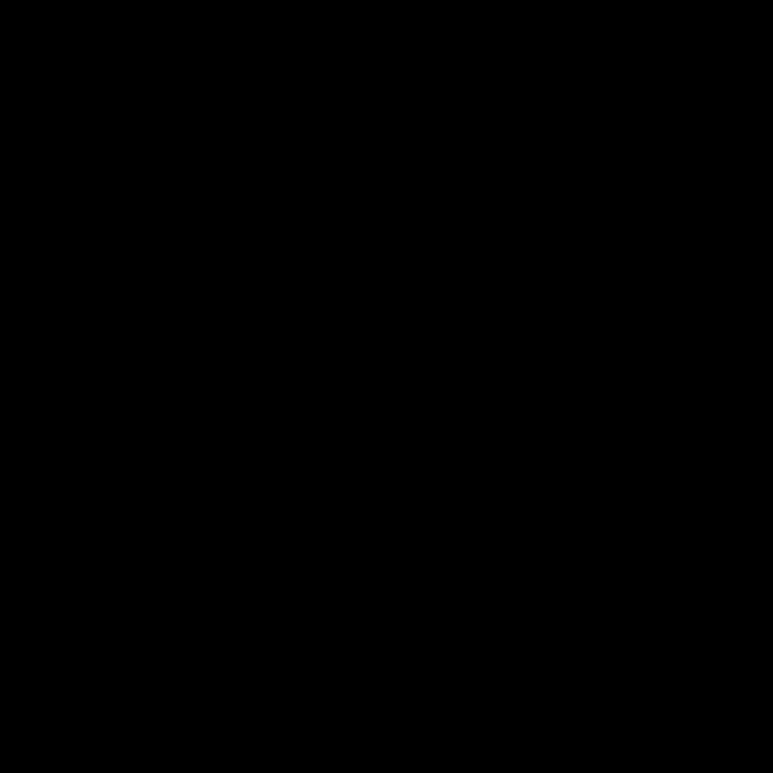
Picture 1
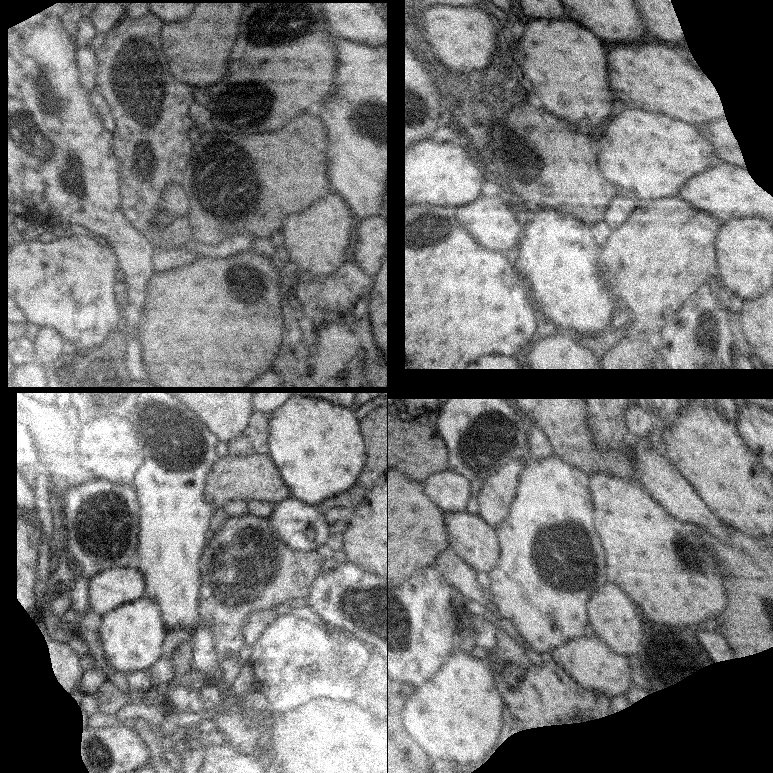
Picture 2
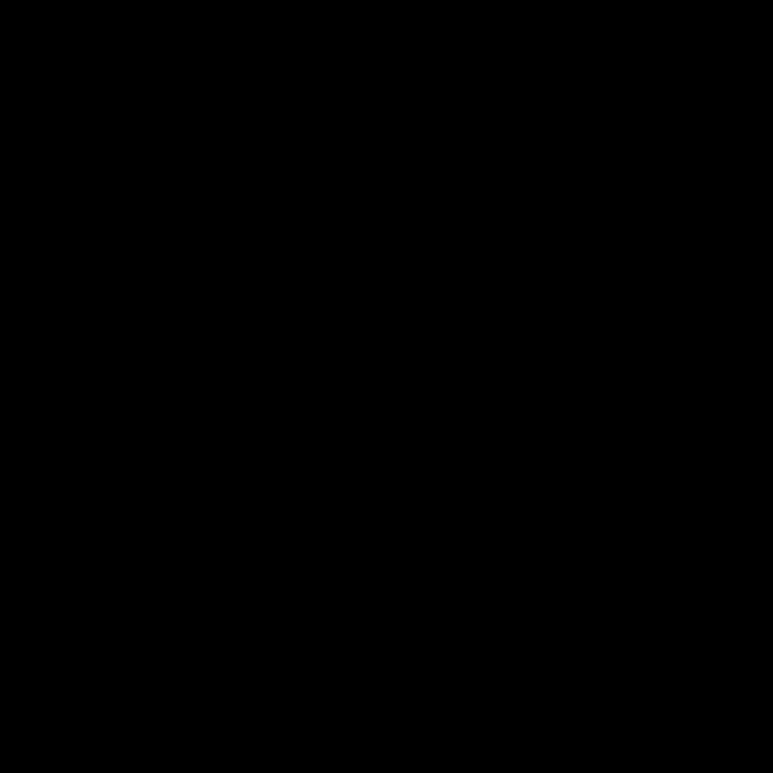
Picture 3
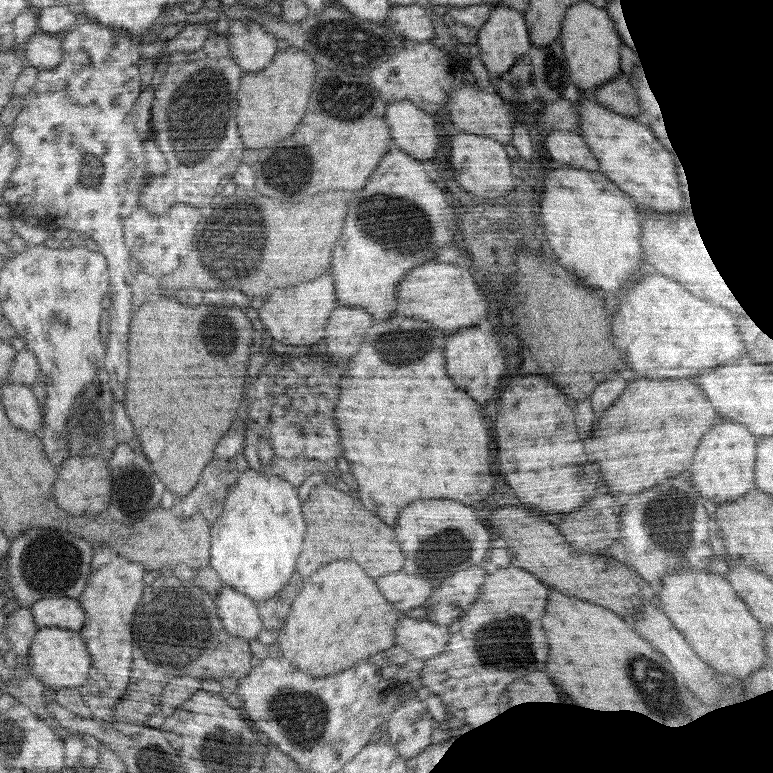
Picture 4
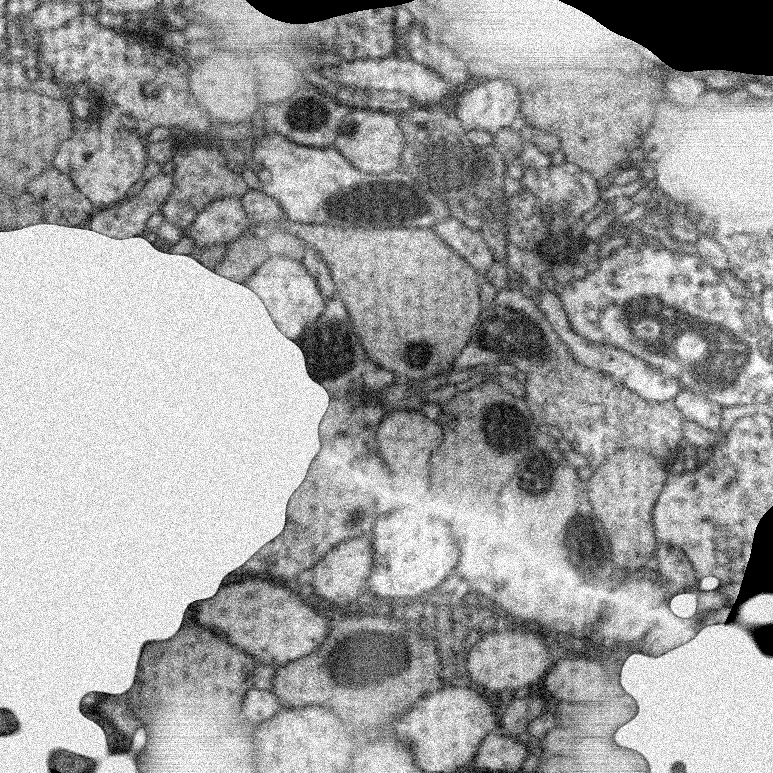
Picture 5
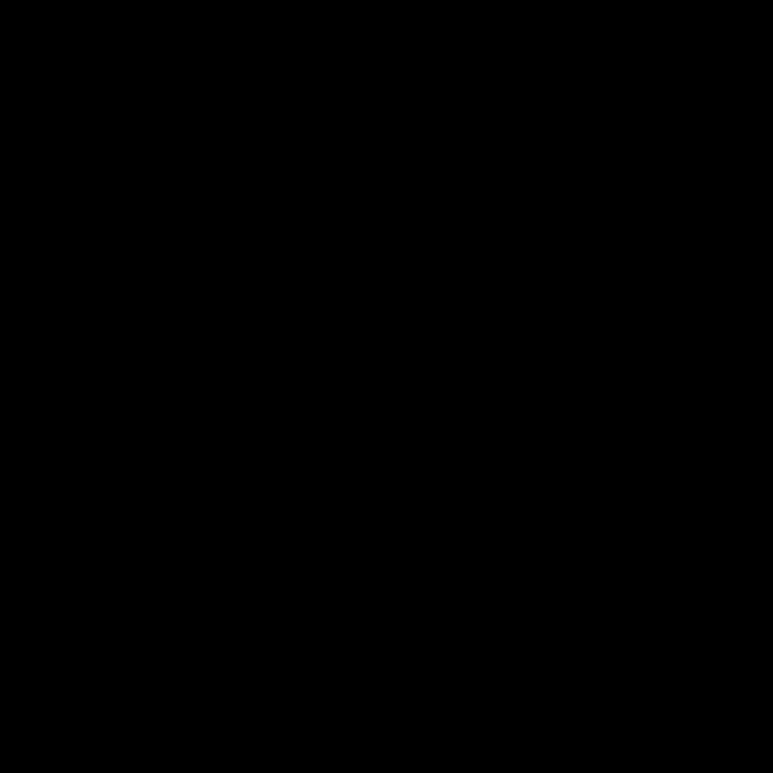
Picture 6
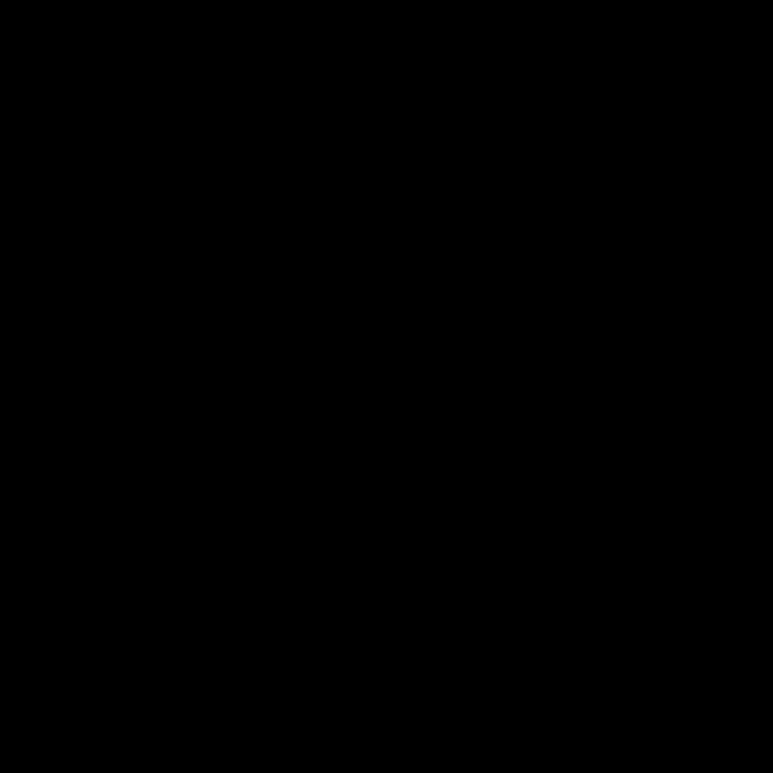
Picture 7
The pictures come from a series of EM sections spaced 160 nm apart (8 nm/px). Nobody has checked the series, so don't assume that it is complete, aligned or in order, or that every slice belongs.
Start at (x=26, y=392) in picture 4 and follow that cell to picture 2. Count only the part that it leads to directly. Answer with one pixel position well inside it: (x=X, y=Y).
(x=28, y=378)

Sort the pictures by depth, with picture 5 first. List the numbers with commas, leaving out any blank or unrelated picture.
5, 2, 4

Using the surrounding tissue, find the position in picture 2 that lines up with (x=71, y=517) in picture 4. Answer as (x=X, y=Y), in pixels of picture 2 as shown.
(x=113, y=477)

